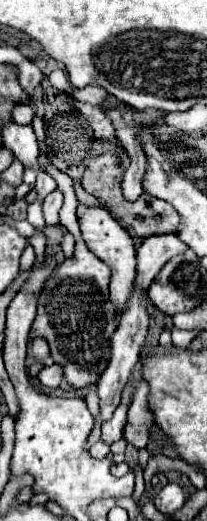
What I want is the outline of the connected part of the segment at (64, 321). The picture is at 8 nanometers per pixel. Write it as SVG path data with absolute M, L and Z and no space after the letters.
M77 237L77 251L73 253L73 257L63 261L63 267L57 267L55 273L47 277L41 297L37 299L37 317L31 325L31 337L41 337L47 341L49 355L57 365L63 367L65 379L73 389L85 389L97 385L101 369L105 369L105 365L109 363L109 339L115 331L113 321L117 319L117 313L113 313L113 303L109 301L109 279L111 279L111 269L87 249L81 237Z

